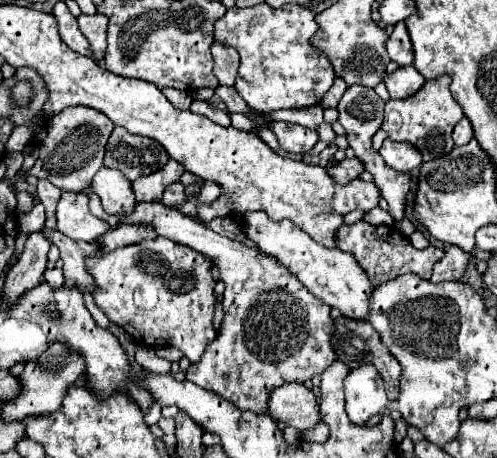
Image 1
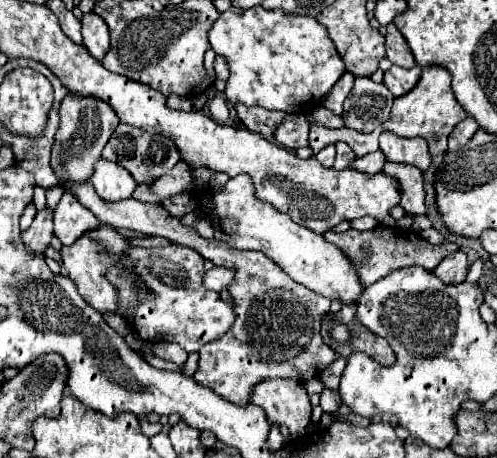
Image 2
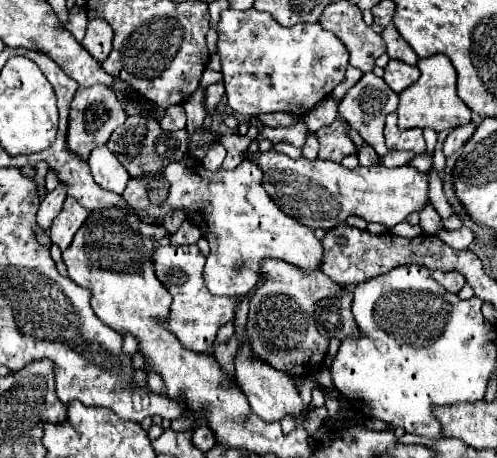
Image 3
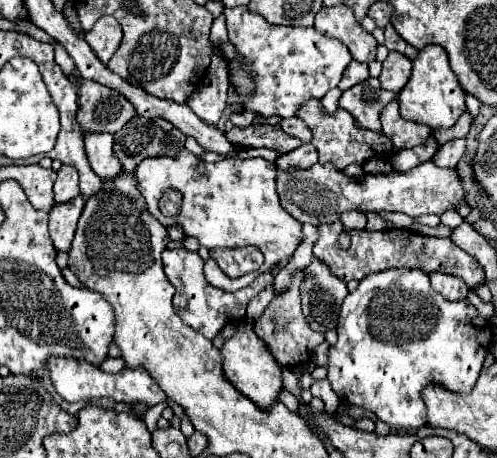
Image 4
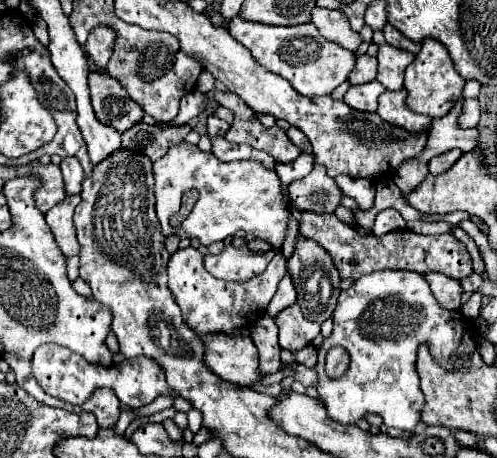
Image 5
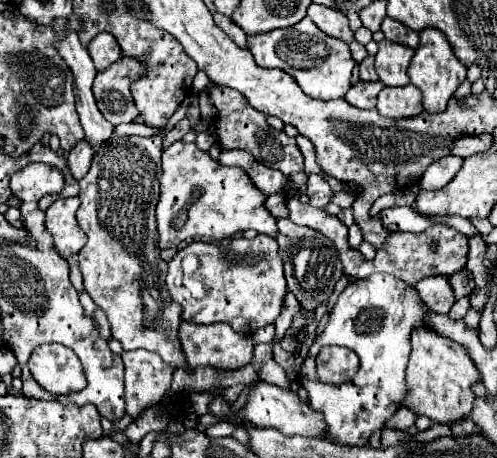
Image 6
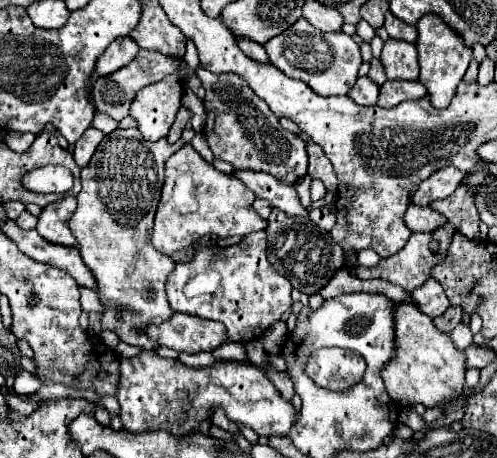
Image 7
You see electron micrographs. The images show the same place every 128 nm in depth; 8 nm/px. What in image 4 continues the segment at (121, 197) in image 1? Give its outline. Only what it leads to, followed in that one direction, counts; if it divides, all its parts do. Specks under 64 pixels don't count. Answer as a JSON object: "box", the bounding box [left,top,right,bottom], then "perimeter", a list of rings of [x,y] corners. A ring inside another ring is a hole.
{"box":[86,132,122,178],"perimeter":[[[86,132],[86,156],[90,160],[92,170],[102,178],[112,178],[122,172],[122,164],[114,154],[114,138],[112,134]]]}

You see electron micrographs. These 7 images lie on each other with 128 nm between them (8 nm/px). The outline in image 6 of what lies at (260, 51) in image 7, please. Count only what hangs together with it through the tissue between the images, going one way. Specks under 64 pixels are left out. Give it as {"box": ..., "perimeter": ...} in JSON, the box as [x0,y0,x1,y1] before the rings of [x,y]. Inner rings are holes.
{"box":[214,12,248,48],"perimeter":[[[214,12],[214,20],[216,20],[216,24],[218,24],[240,48],[248,48],[248,36],[246,36],[246,32],[244,32],[242,28],[238,28],[230,18],[220,16],[220,14]]]}

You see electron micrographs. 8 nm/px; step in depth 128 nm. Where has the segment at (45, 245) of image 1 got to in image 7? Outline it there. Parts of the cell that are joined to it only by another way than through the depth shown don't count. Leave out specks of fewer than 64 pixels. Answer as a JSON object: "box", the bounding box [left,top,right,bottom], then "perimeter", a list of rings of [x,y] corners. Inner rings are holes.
{"box":[74,128,104,166],"perimeter":[[[88,128],[80,136],[80,140],[74,144],[74,160],[76,160],[78,166],[86,166],[90,162],[92,154],[94,154],[94,150],[100,144],[102,138],[104,138],[104,134],[100,130],[96,130],[96,128]]]}

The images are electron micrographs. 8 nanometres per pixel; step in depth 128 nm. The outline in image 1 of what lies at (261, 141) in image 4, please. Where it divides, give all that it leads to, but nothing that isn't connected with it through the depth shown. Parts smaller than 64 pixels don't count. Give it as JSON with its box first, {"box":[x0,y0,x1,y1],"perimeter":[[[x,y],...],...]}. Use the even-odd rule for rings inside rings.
{"box":[270,122,318,154],"perimeter":[[[272,122],[270,128],[276,134],[280,146],[290,154],[304,154],[318,142],[318,132],[312,132],[300,124]]]}

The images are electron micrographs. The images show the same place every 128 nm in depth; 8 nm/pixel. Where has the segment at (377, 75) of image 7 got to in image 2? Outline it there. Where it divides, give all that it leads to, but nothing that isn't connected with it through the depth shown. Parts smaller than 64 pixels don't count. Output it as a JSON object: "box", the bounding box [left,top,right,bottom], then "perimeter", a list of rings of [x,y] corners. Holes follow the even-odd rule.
{"box":[322,72,354,116],"perimeter":[[[346,72],[336,84],[334,84],[334,88],[328,92],[328,96],[322,100],[322,104],[326,106],[326,108],[330,108],[336,116],[342,116],[342,102],[344,102],[344,98],[350,94],[350,90],[352,90],[352,86],[354,86],[354,74],[350,74],[350,72]]]}

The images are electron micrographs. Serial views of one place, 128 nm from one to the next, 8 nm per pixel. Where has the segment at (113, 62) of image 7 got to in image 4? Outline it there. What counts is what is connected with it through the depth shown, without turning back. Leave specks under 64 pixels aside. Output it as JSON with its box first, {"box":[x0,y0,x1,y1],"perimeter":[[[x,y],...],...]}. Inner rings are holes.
{"box":[84,16,122,64],"perimeter":[[[102,16],[84,38],[90,44],[90,48],[94,50],[94,54],[104,64],[108,64],[108,60],[112,58],[112,54],[116,52],[116,48],[122,42],[122,28],[112,16]]]}

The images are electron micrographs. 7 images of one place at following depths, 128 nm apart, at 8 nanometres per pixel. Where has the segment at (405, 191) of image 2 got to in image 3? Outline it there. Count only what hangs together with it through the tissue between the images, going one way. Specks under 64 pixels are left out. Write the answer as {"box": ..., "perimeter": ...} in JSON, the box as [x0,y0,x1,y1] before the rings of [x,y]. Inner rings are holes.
{"box":[410,148,444,234],"perimeter":[[[426,148],[426,152],[424,154],[418,154],[410,162],[410,166],[416,166],[416,170],[422,170],[424,166],[428,166],[428,170],[430,170],[432,168],[432,158],[434,158],[434,148]],[[428,204],[428,208],[424,208],[424,212],[420,212],[420,220],[422,220],[422,232],[424,234],[436,234],[436,232],[444,230],[442,218],[432,208],[432,204]]]}

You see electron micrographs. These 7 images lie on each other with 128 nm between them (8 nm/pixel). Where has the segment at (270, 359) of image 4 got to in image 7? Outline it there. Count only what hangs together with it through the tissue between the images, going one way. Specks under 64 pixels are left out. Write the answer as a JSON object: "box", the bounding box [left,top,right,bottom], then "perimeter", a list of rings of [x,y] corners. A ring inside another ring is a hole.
{"box":[146,312,226,354],"perimeter":[[[180,312],[172,314],[170,320],[162,324],[150,324],[146,332],[150,340],[188,354],[204,350],[212,352],[216,346],[226,342],[224,326],[220,322]]]}

